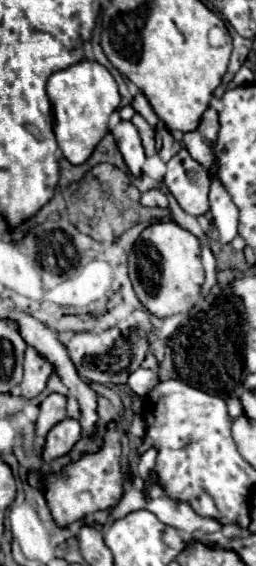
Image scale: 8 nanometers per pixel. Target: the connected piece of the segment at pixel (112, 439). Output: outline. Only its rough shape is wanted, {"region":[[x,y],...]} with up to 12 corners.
{"region":[[120,429],[98,453],[46,481],[48,507],[70,525],[122,497]]}

